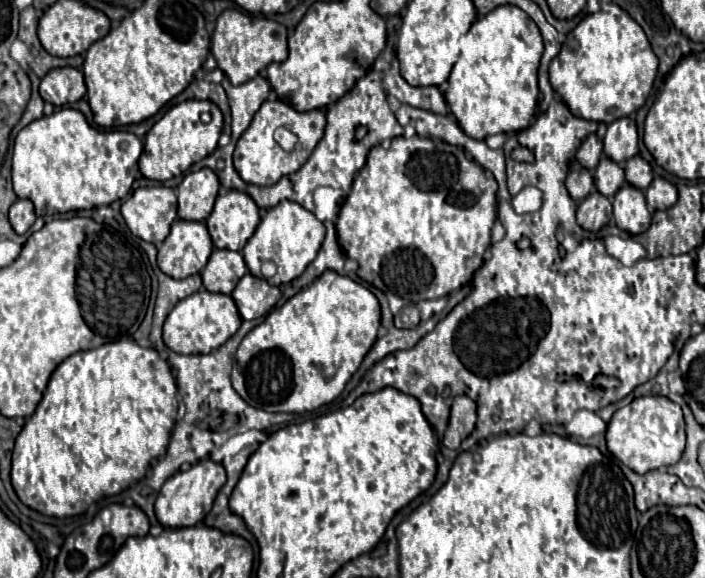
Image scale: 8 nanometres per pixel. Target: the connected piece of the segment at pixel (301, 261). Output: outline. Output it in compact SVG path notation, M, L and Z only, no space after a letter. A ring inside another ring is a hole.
M282 200L278 206L270 208L266 212L266 216L260 220L254 236L248 240L242 254L244 254L248 270L258 278L262 276L260 274L262 262L272 260L278 266L278 272L268 282L274 286L280 286L280 284L292 282L294 278L298 278L306 270L306 266L316 258L320 244L324 240L324 234L326 234L324 224L312 212L308 212L304 206L300 206L296 202Z

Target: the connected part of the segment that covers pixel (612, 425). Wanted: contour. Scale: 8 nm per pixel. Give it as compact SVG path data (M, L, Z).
M640 396L634 398L628 406L614 412L606 430L608 450L628 468L638 474L656 470L660 466L676 464L684 452L686 432L684 416L680 404L672 402L666 396Z

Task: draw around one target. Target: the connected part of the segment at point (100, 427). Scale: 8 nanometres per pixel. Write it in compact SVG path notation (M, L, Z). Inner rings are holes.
M124 338L118 342L108 342L102 344L98 348L92 350L82 350L76 352L72 356L68 356L50 376L50 382L46 386L46 392L36 408L36 412L28 418L28 422L24 424L22 432L16 438L16 446L12 452L12 465L11 465L11 482L18 494L18 498L32 510L38 510L46 516L58 516L58 518L66 518L66 516L76 516L86 512L86 508L104 498L104 496L114 496L122 490L126 490L130 484L134 484L136 480L140 480L146 474L146 468L150 466L150 462L156 456L162 456L166 452L168 440L170 440L170 432L174 428L175 416L178 408L176 400L176 378L172 374L172 368L166 360L160 358L160 354L154 348L142 348L138 346L132 338Z

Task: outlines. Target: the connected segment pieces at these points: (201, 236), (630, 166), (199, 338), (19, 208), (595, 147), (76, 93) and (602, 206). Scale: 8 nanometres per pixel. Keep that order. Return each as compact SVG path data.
M176 220L158 250L158 266L172 278L188 278L206 266L212 248L214 244L204 222Z
M634 156L634 158L626 160L624 172L626 172L626 180L628 180L632 186L640 188L640 190L646 190L646 188L650 186L652 178L654 178L650 164L648 164L644 158L640 158L640 156Z
M198 290L192 296L180 300L164 322L164 342L178 354L208 354L220 348L240 328L242 318L232 296Z
M16 200L10 206L10 224L18 234L28 232L34 220L36 220L36 214L34 214L34 204L30 200Z
M590 134L590 136L582 142L582 146L578 148L578 152L576 152L576 160L578 160L584 168L588 168L590 172L598 166L600 156L602 156L602 140L600 140L596 134Z
M64 66L50 70L40 82L40 96L54 106L64 106L80 100L86 94L84 74L78 68Z
M594 190L594 194L588 194L578 204L576 210L578 224L590 232L598 232L604 224L608 224L610 216L612 216L612 204L604 194L598 194L598 190Z

